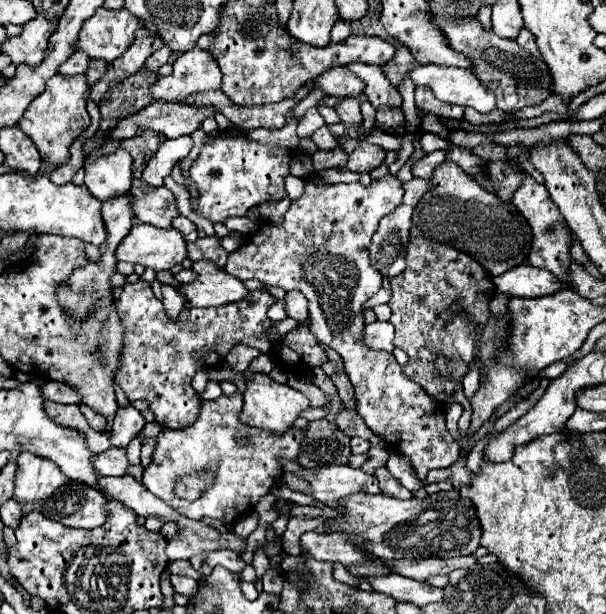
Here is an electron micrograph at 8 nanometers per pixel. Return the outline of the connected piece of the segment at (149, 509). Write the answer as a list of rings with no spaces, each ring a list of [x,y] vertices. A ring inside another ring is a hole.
[[[102,476],[102,484],[106,484],[106,496],[108,498],[118,498],[120,502],[124,502],[128,508],[132,508],[138,516],[160,516],[166,522],[174,522],[170,520],[170,516],[174,516],[174,512],[170,512],[170,508],[166,508],[166,504],[162,504],[162,500],[158,500],[152,492],[148,492],[134,476],[120,476],[120,478],[104,478]]]

